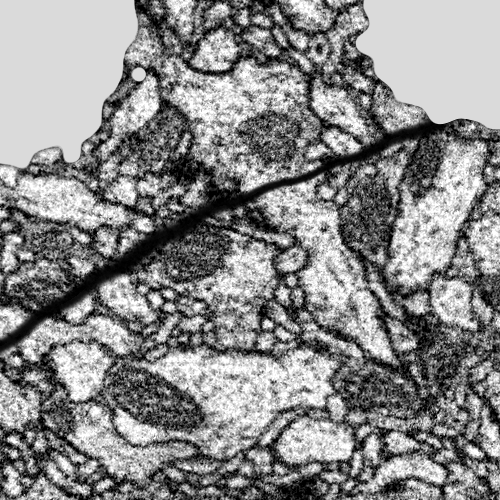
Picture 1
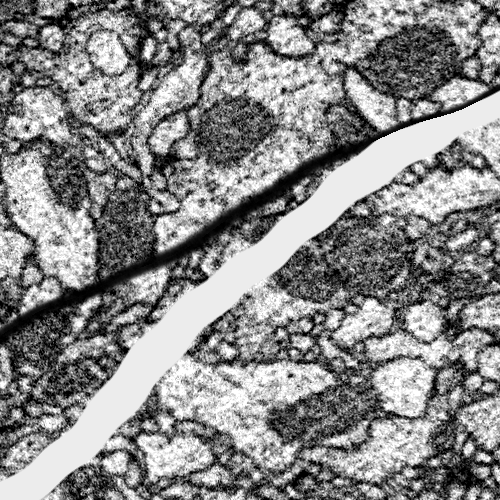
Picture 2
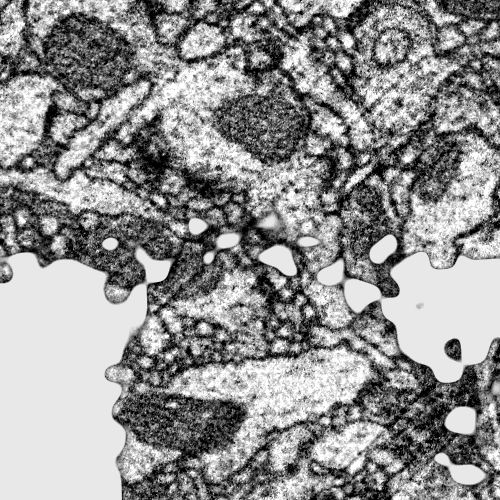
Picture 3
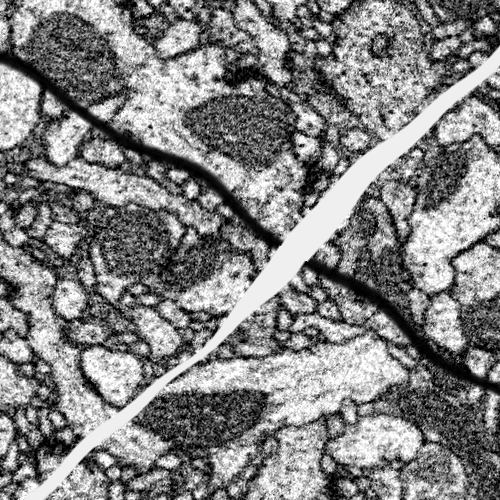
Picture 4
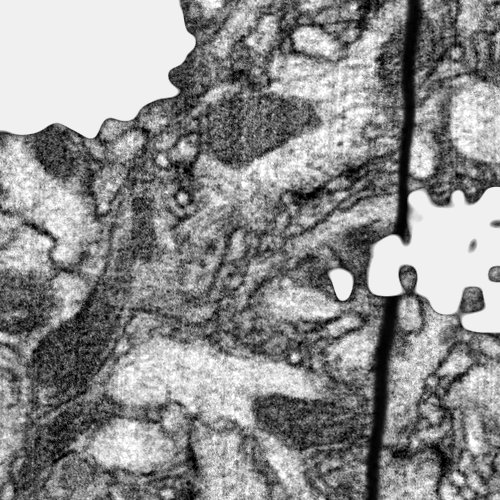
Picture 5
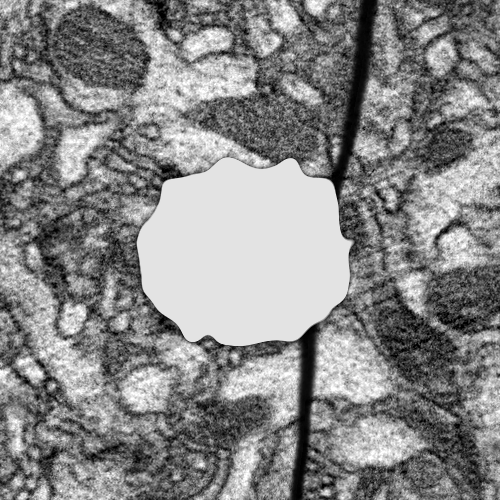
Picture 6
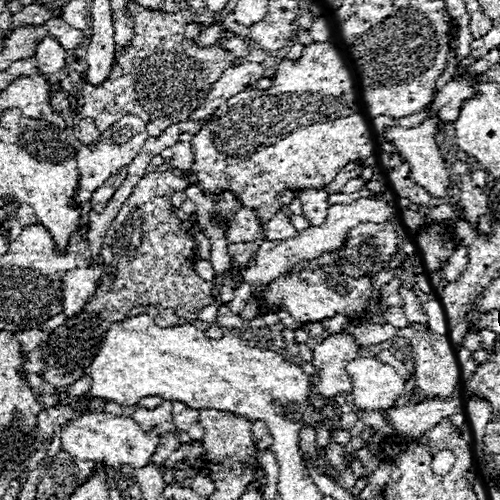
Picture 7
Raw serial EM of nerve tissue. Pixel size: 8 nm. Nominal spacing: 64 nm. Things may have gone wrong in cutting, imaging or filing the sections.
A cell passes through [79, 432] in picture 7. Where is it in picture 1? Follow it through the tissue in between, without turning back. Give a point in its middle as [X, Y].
[307, 440]

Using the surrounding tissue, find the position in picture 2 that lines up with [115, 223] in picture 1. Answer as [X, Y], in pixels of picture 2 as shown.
[401, 208]

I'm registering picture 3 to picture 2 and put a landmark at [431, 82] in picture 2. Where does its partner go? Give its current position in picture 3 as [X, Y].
[69, 77]

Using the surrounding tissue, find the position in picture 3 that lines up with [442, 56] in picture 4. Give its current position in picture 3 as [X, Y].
[450, 54]

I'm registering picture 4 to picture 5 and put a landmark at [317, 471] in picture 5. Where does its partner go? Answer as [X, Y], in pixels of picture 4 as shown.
[202, 465]

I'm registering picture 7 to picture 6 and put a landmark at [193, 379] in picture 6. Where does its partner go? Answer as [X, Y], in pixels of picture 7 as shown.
[335, 373]

